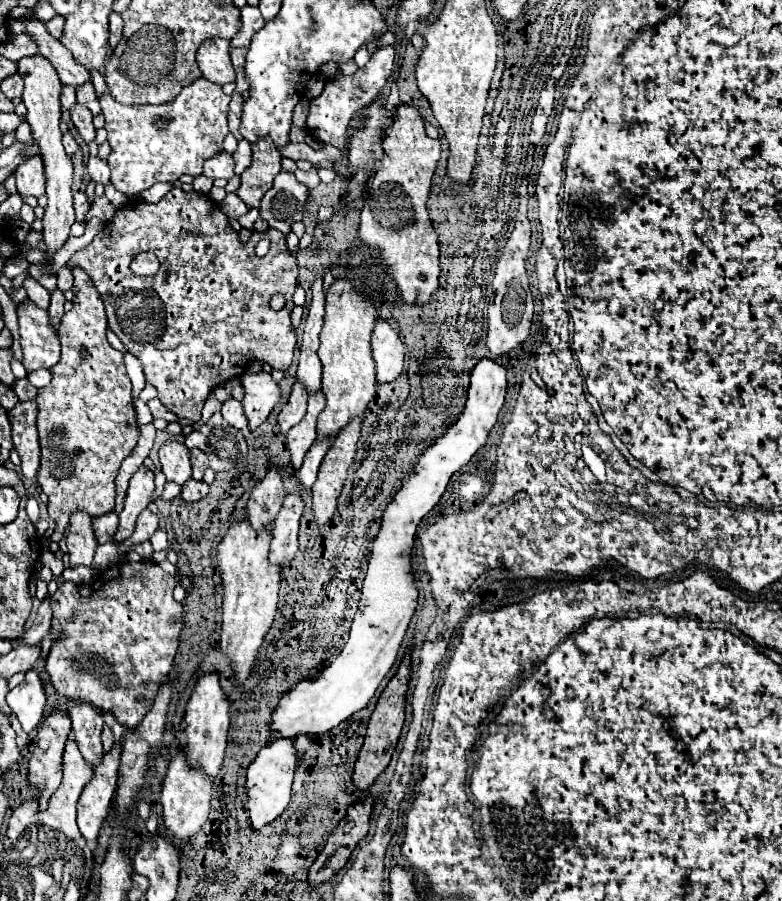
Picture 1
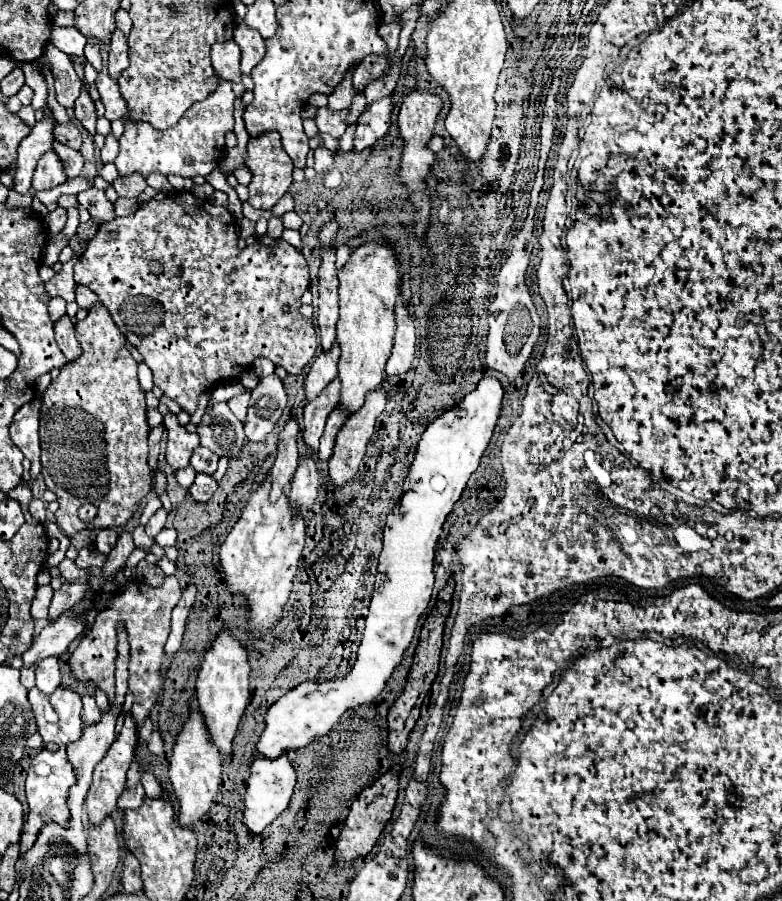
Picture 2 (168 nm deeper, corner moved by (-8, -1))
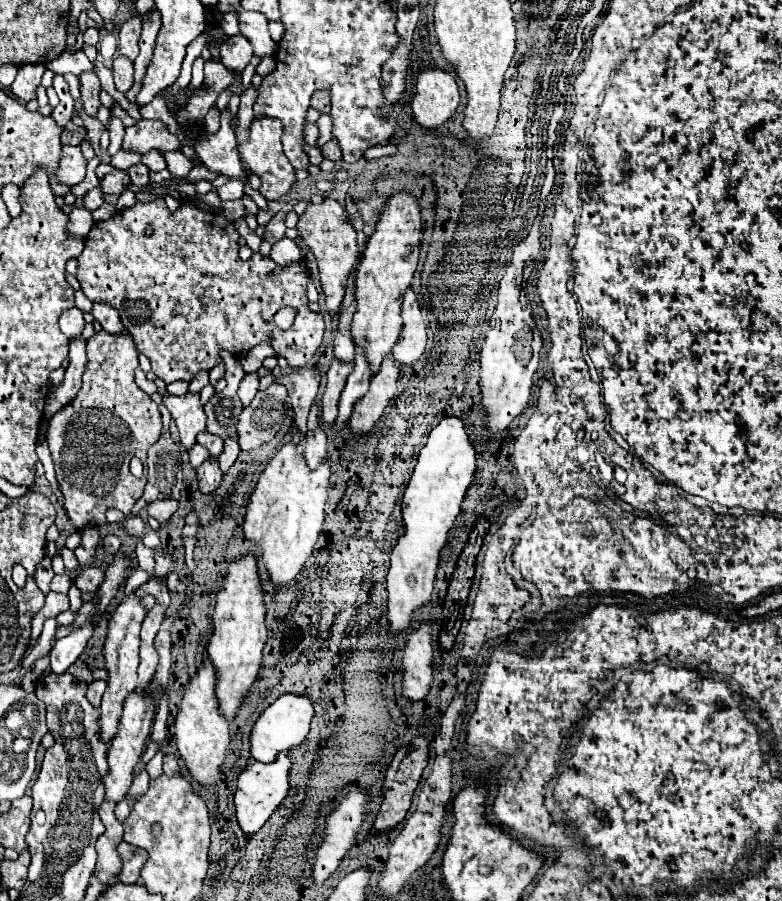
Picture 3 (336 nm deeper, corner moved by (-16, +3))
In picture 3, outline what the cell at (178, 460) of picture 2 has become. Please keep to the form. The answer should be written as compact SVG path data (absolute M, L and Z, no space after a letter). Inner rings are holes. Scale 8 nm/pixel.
M186 393L182 397L166 395L164 405L170 411L172 419L176 421L180 443L188 451L196 443L196 435L200 431L206 431L206 415L200 405L200 395Z

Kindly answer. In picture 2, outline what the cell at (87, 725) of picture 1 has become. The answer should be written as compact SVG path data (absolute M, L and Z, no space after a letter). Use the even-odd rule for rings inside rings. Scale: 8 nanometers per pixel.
M82 695L82 721L86 725L92 725L92 723L98 723L100 721L100 709L96 705L96 699L94 695Z

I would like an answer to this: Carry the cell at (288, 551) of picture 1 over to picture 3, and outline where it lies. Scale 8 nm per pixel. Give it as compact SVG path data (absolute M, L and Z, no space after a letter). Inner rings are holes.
M312 405L308 415L308 433L304 437L304 457L310 469L316 469L326 459L326 433L320 423L320 411Z

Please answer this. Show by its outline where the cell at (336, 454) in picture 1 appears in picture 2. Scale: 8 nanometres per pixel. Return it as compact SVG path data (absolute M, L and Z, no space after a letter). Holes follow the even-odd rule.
M380 385L376 391L370 391L366 395L366 401L362 405L360 411L352 413L348 417L348 421L342 425L342 429L338 431L336 435L336 445L334 445L334 453L332 457L328 459L328 467L330 467L330 477L332 477L332 483L336 487L342 487L346 481L350 481L356 473L358 473L358 467L360 467L360 461L366 453L366 443L368 439L372 437L374 433L374 425L376 425L376 417L384 411L384 405L386 405L386 391L384 387Z

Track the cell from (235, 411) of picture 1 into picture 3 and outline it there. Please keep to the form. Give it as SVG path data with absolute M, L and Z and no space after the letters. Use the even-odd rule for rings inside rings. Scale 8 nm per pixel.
M250 373L244 377L244 381L240 383L240 389L238 389L238 397L244 407L248 407L248 403L254 399L256 391L258 391L258 375Z

